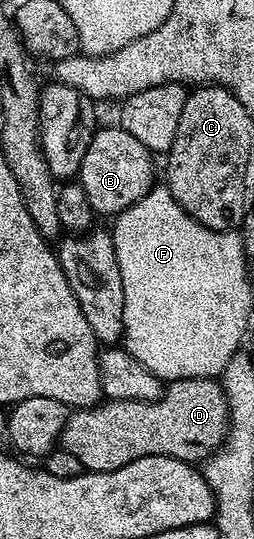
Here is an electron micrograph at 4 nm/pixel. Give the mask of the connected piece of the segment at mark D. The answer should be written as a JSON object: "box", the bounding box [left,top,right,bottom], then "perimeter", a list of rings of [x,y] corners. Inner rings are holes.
{"box":[59,378,230,472],"perimeter":[[[182,378],[177,382],[167,383],[163,395],[152,402],[104,400],[94,406],[73,409],[60,434],[59,445],[78,456],[81,467],[91,472],[117,470],[122,468],[122,464],[130,464],[130,460],[138,460],[142,456],[170,456],[196,464],[219,450],[229,434],[230,411],[223,385],[216,378]]]}

